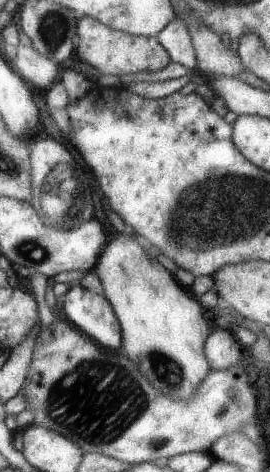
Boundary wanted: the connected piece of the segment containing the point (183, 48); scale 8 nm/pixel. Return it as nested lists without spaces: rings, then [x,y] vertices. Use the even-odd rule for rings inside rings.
[[[178,18],[171,21],[157,32],[156,40],[164,47],[169,54],[172,63],[182,65],[186,73],[197,66],[195,50],[184,22]]]

